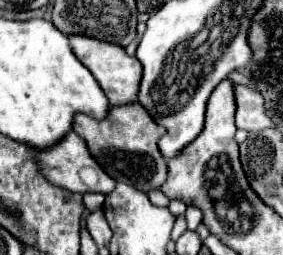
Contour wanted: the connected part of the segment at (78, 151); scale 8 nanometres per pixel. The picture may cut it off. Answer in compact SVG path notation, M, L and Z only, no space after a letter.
M74 131L68 133L58 145L54 145L52 149L48 151L34 151L38 157L40 157L40 163L42 163L42 173L48 181L52 181L54 185L60 185L68 191L72 191L70 187L78 187L76 193L86 193L84 195L84 201L86 201L86 209L88 211L96 211L96 209L102 209L102 203L104 203L104 195L110 193L114 187L116 187L116 181L96 163L96 159L90 155L84 139L80 135L76 135Z

